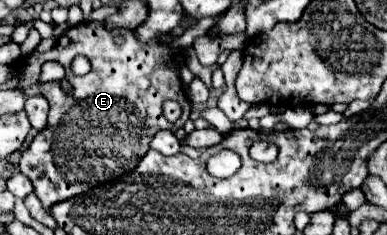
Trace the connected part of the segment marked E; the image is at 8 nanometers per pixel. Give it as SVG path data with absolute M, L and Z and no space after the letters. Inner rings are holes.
M101 21L73 25L57 37L51 51L25 57L25 79L21 81L21 87L27 97L41 93L51 103L49 125L35 135L29 149L21 155L21 171L31 179L33 193L39 197L43 209L51 211L51 205L57 205L59 201L67 201L105 181L119 179L135 169L145 157L157 131L177 131L183 127L189 119L191 103L175 73L177 61L183 61L183 57L171 55L165 43L151 41L149 45L141 45L133 31L107 31ZM115 37L123 37L123 43L117 45ZM77 55L85 55L93 67L83 77L71 71L71 63ZM45 61L59 61L65 67L65 79L73 87L71 93L63 91L61 81L39 81L41 65ZM167 99L177 101L183 109L175 123L169 123L163 115L163 103Z

